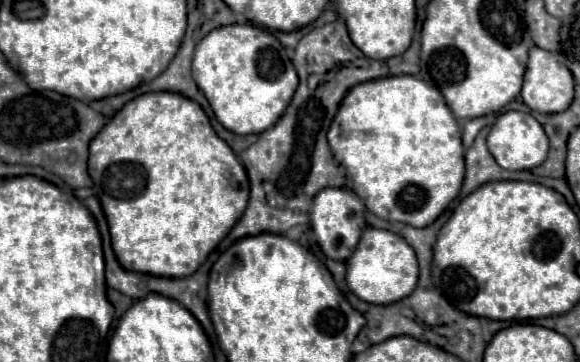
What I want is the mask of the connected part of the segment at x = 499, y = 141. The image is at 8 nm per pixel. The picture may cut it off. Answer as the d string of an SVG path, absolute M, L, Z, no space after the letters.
M503 112L487 136L487 146L497 164L505 170L531 170L539 166L549 152L549 140L543 126L527 112Z

